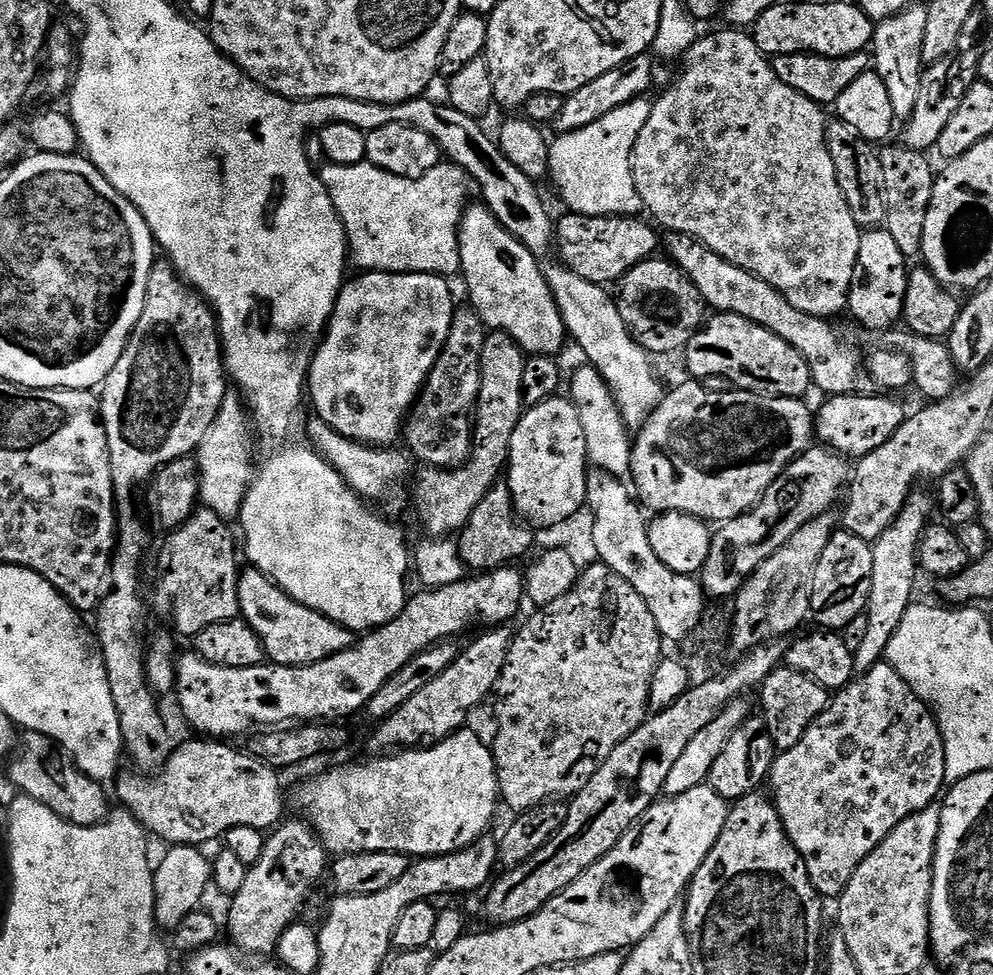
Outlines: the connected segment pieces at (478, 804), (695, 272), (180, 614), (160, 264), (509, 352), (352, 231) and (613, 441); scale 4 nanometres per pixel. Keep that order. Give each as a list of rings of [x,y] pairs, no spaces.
[[[461,730],[453,732],[451,736],[447,736],[443,742],[434,745],[432,748],[414,748],[411,750],[397,750],[391,754],[380,754],[375,758],[368,758],[372,760],[364,760],[361,764],[348,764],[345,768],[332,768],[329,772],[324,772],[321,776],[316,776],[313,780],[308,780],[300,789],[296,792],[296,804],[305,812],[303,815],[306,817],[307,823],[311,824],[312,828],[316,831],[316,835],[320,837],[324,842],[325,849],[329,853],[335,854],[336,856],[349,856],[350,854],[362,854],[363,852],[401,852],[403,856],[409,858],[423,858],[425,856],[448,856],[451,852],[459,852],[462,848],[469,848],[479,836],[485,835],[489,831],[488,828],[492,824],[492,819],[496,816],[496,804],[498,808],[498,801],[500,800],[500,787],[496,781],[496,763],[492,757],[491,747],[487,743],[483,744],[474,733],[468,732],[469,730]]]
[[[668,232],[666,248],[667,244],[667,259],[678,265],[690,278],[690,282],[698,286],[709,309],[716,308],[712,310],[717,313],[729,312],[742,318],[750,318],[758,322],[758,326],[766,326],[766,330],[790,342],[790,346],[794,346],[794,350],[798,350],[798,354],[806,358],[815,391],[824,392],[825,397],[846,396],[855,392],[864,394],[869,391],[870,381],[865,361],[846,341],[840,340],[839,334],[828,325],[831,323],[825,317],[806,314],[790,306],[790,302],[777,288],[726,262],[698,238],[690,238],[690,234]]]
[[[197,507],[187,522],[165,535],[168,537],[156,556],[156,585],[152,588],[150,604],[162,615],[172,615],[171,627],[181,637],[195,638],[210,626],[240,616],[238,586],[242,564],[236,561],[237,537],[236,540],[232,537],[228,526],[229,521],[214,510]]]
[[[157,259],[152,265],[146,302],[142,306],[142,318],[138,318],[138,326],[134,326],[126,350],[122,350],[122,358],[118,358],[118,366],[110,370],[98,392],[100,416],[104,419],[110,446],[112,481],[116,487],[118,535],[112,558],[111,587],[107,589],[94,613],[94,632],[98,637],[100,653],[104,656],[106,674],[110,678],[110,694],[114,694],[114,710],[118,710],[124,752],[127,759],[129,756],[137,764],[133,765],[144,774],[155,774],[163,768],[165,762],[172,757],[174,743],[172,744],[172,732],[164,725],[164,716],[160,713],[161,701],[146,678],[146,600],[145,597],[144,600],[140,597],[140,567],[143,566],[144,555],[148,552],[148,528],[132,509],[132,487],[143,480],[151,481],[165,464],[181,460],[183,456],[192,456],[206,438],[206,432],[215,422],[223,398],[229,391],[230,381],[224,371],[224,348],[220,345],[220,329],[216,326],[215,312],[196,289],[181,280],[167,259]]]
[[[489,331],[484,338],[480,355],[480,393],[474,417],[472,454],[468,463],[460,468],[419,469],[416,485],[410,488],[420,524],[432,538],[444,538],[467,528],[470,514],[474,514],[478,502],[486,498],[489,490],[501,479],[510,454],[510,438],[514,438],[514,426],[518,426],[526,409],[522,402],[522,370],[526,353],[505,332]]]
[[[442,162],[434,170],[430,170],[422,178],[402,178],[382,170],[378,166],[370,163],[355,164],[354,166],[338,166],[337,164],[325,163],[324,167],[318,172],[320,180],[326,186],[330,198],[340,215],[342,226],[346,230],[348,239],[348,254],[353,265],[357,264],[357,269],[364,272],[421,272],[422,274],[434,274],[445,278],[455,277],[460,271],[460,219],[464,217],[465,209],[470,204],[468,195],[474,192],[474,185],[471,176],[466,174],[457,164]]]
[[[581,365],[570,378],[568,398],[578,410],[578,418],[581,419],[582,430],[585,431],[588,461],[601,472],[617,478],[627,477],[631,473],[632,464],[633,443],[630,430],[605,379],[592,365]]]

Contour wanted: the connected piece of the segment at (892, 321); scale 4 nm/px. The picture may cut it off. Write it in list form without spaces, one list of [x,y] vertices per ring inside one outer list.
[[[883,227],[865,231],[858,246],[858,262],[854,266],[847,311],[852,312],[854,319],[860,320],[862,327],[869,328],[872,332],[884,334],[895,329],[904,314],[909,271],[909,257],[898,250],[894,238],[890,238]]]

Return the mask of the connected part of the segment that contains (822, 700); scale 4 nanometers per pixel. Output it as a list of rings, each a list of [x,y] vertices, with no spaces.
[[[787,666],[774,669],[758,689],[762,719],[766,722],[770,738],[781,753],[796,748],[804,740],[804,735],[812,728],[812,723],[828,708],[829,689],[824,688],[814,678]]]

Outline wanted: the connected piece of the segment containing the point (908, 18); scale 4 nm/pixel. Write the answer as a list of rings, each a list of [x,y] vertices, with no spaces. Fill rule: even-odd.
[[[913,3],[911,8],[904,8],[898,14],[879,21],[872,33],[870,56],[874,61],[874,70],[882,78],[882,82],[886,82],[892,109],[900,122],[908,120],[914,112],[920,75],[926,67],[922,62],[922,42],[926,34],[927,13],[928,9],[923,3]]]

